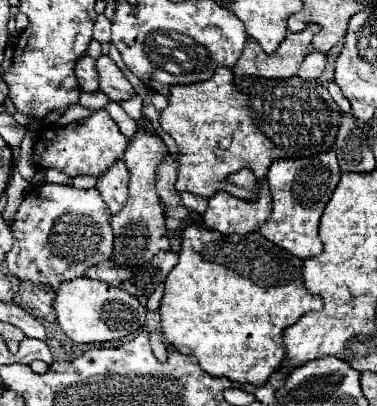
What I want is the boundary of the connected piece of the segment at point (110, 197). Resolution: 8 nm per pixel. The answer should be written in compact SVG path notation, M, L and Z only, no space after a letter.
M124 161L114 163L114 167L98 177L98 191L102 193L112 215L120 213L128 201L128 171Z

